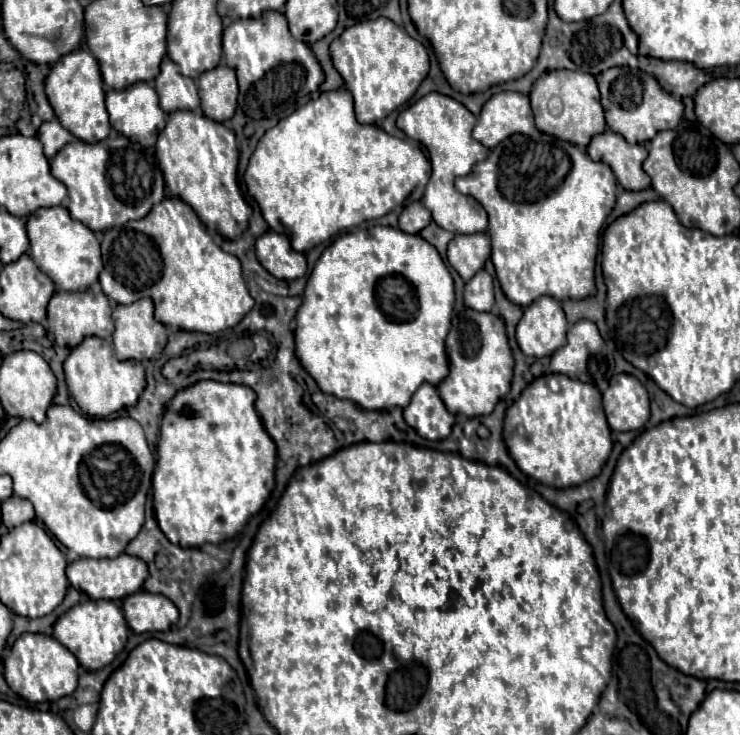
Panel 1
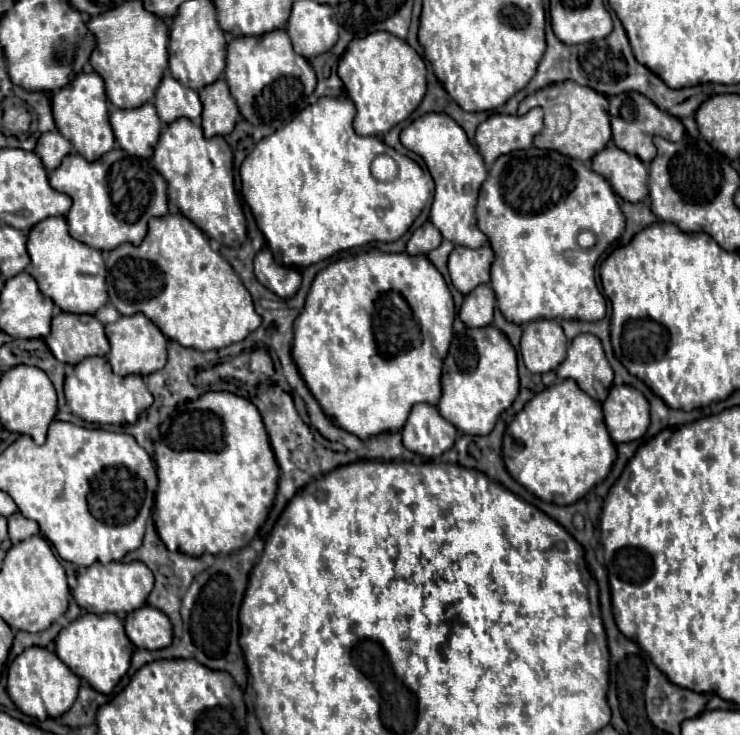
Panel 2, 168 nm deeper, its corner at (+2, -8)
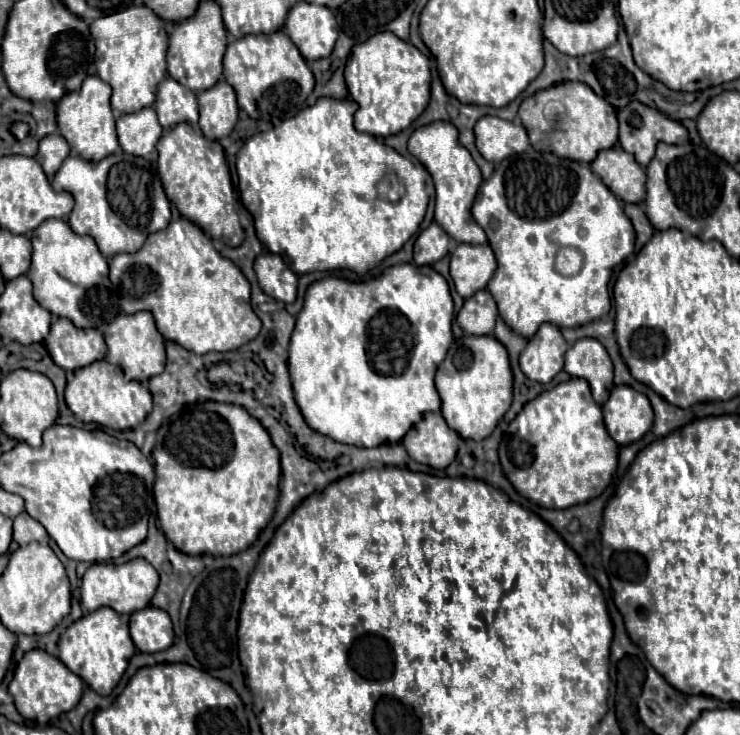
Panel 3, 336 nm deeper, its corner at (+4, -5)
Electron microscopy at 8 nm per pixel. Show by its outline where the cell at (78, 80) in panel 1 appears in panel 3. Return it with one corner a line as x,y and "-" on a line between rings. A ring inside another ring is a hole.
91,75
83,81
79,91
65,93
63,99
57,103
59,133
67,139
69,147
75,149
81,159
97,163
99,159
103,159
119,149
109,97
111,97
111,87
107,83
103,83
97,75

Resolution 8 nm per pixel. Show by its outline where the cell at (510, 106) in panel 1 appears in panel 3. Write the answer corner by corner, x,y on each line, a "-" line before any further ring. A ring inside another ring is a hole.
489,115
475,125
475,145
483,159
491,163
499,163
513,153
523,153
530,146
527,131
519,123

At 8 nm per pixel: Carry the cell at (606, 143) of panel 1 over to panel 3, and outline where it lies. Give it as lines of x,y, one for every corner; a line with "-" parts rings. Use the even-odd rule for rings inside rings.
619,145
599,151
591,161
591,169
603,179
617,199
625,203
641,203
645,199
647,175
643,167

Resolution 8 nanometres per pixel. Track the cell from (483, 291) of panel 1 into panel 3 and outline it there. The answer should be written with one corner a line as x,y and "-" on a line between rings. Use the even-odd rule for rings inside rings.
487,289
477,291
473,297
465,299
457,323
467,335
489,335
495,327
497,305

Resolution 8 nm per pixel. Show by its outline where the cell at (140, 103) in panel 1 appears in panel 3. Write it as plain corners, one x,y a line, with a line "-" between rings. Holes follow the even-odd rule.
145,107
137,113
121,115
117,119
117,135
119,135
119,145
125,153
143,157
147,161
157,159
155,143
161,137
161,127
159,121
155,119
155,109

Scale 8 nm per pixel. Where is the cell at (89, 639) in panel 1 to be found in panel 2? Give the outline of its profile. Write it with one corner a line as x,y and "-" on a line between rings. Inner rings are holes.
83,614
59,632
55,644
57,656
69,666
69,670
87,680
101,694
109,694
125,676
135,650
125,634
123,622
115,614

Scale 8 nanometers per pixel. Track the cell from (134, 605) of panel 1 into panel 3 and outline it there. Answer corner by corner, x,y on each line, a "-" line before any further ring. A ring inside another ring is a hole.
145,607
129,619
129,633
135,647
143,653
163,651
173,643
173,623
167,611

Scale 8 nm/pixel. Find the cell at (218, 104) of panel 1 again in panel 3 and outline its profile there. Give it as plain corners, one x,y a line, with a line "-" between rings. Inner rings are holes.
219,79
211,89
199,93
199,125
207,139
221,139
233,131
239,119
239,107
233,87

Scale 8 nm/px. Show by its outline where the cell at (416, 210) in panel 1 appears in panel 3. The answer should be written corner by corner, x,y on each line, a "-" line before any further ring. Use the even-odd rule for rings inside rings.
433,221
417,237
413,261
415,265
433,265
447,253
447,247
449,247
449,235

